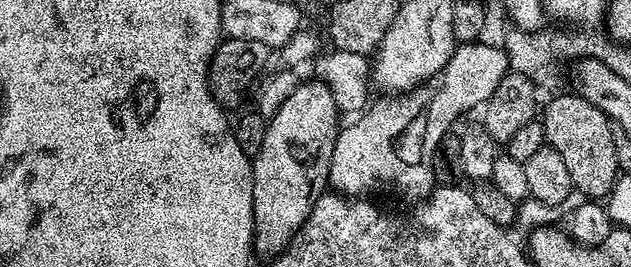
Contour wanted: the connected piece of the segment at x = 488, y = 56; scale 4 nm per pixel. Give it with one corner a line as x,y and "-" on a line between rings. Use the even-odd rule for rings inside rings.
480,40
460,43
444,70
433,78
437,83
437,93
433,92
433,104
429,104
429,128
441,128
441,133
448,135
452,125
461,118
457,108
449,108
449,100
453,100
453,104
461,104
461,111
466,115
473,108
486,105
501,80
510,71
508,53
500,45
493,46
486,42
-
445,108
449,108
449,112
445,112

